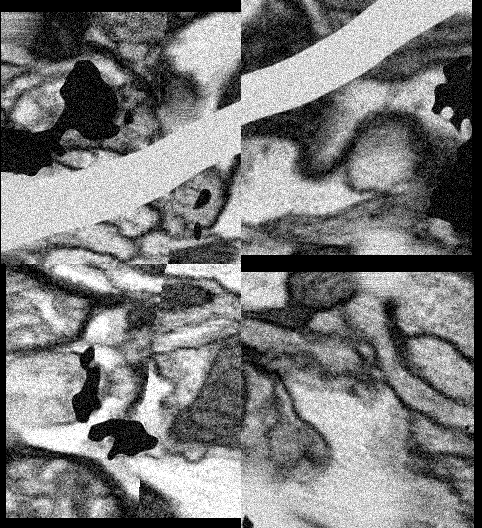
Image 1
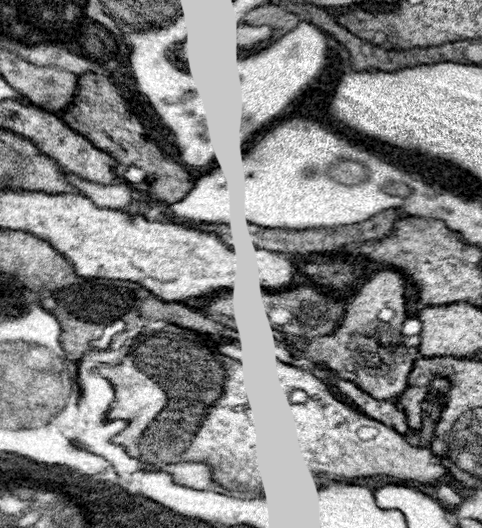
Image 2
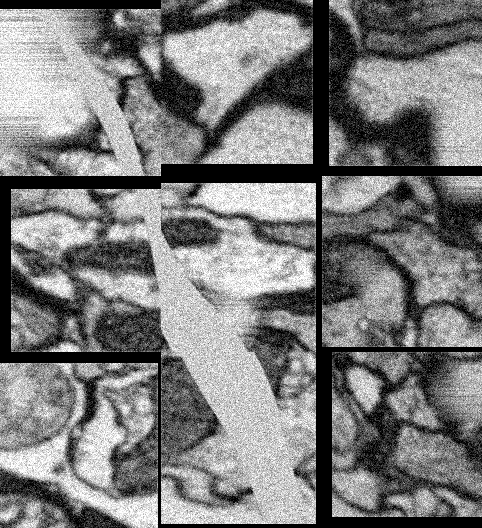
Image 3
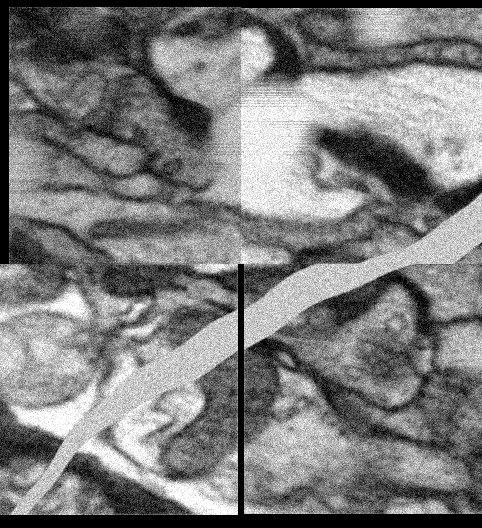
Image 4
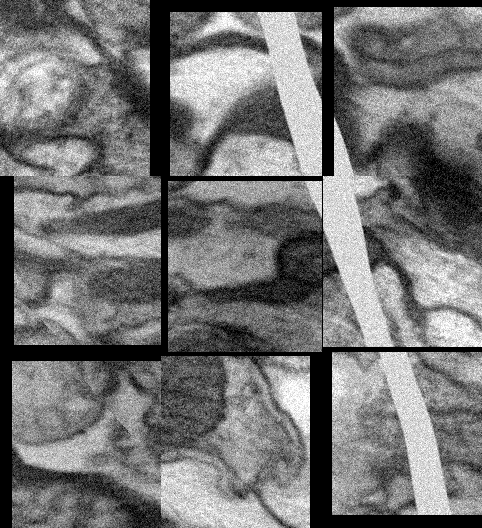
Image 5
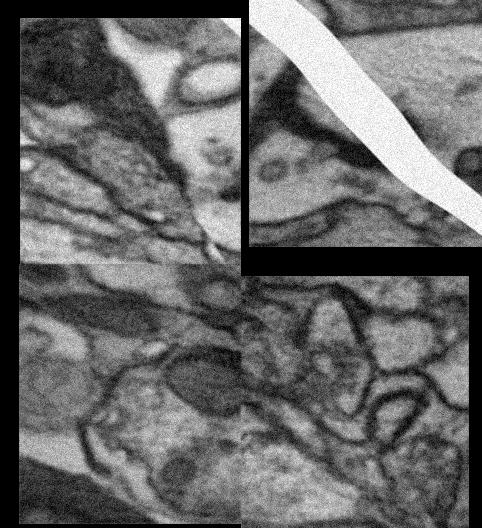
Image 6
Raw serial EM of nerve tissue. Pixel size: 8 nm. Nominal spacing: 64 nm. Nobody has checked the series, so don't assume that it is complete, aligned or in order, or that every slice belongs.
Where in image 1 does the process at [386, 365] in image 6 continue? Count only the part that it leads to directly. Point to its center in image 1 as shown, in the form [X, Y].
[441, 366]

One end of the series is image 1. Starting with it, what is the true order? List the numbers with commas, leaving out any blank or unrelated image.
1, 5, 3, 4, 2, 6

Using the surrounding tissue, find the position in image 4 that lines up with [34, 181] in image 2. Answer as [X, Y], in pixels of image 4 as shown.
[49, 176]

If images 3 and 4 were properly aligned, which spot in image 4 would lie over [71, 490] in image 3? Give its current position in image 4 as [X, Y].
[112, 464]

